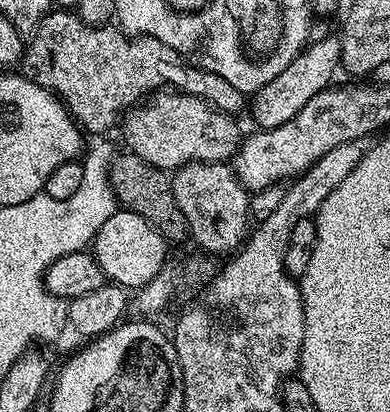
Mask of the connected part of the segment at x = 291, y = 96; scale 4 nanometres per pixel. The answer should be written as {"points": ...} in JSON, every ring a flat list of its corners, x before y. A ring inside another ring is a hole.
{"points":[[332,35,314,41,312,40,302,53,296,55,293,63,289,63,289,67,281,71,277,79,265,83,265,87,254,94,255,121,259,124,256,126,260,130,281,127,281,123,289,123,289,119,293,119,293,115,297,115,297,111,301,111,301,107,305,107,305,103,313,99,313,95,317,95,334,82,331,80,335,77,335,69,337,73,340,68,341,59,341,43,338,36]]}

